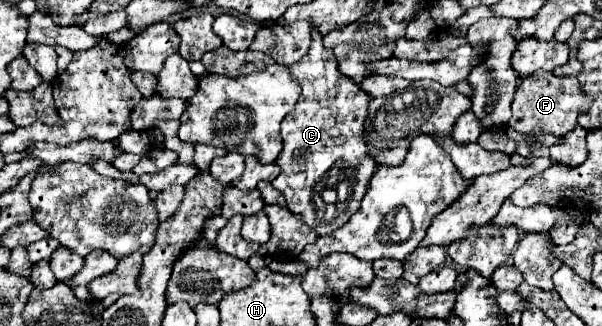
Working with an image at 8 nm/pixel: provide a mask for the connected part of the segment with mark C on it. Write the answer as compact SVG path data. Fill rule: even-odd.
M311 24L311 48L307 52L307 56L303 56L303 60L299 60L299 64L289 66L289 72L297 78L299 86L301 86L301 96L295 104L295 110L283 120L281 124L281 134L283 134L283 152L279 154L279 166L281 166L281 174L271 182L279 192L283 192L285 200L287 200L287 208L291 212L297 212L303 216L303 220L319 234L331 234L333 230L341 228L349 216L359 208L359 202L363 198L363 192L367 188L367 180L371 178L373 170L375 170L375 160L373 156L367 152L367 144L363 140L365 136L365 120L367 120L367 104L369 104L369 96L363 92L356 83L345 77L339 68L337 68L337 60L331 52L331 48L323 46L323 34L317 30L317 26ZM337 162L345 162L351 170L355 170L355 176L349 176L347 182L347 196L339 202L331 202L325 204L319 194L313 190L313 186L327 174L329 168L333 168L333 164Z

